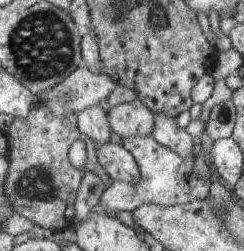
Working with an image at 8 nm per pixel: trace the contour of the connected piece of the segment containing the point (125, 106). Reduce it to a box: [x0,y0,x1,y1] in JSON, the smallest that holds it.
[107,100,155,139]

